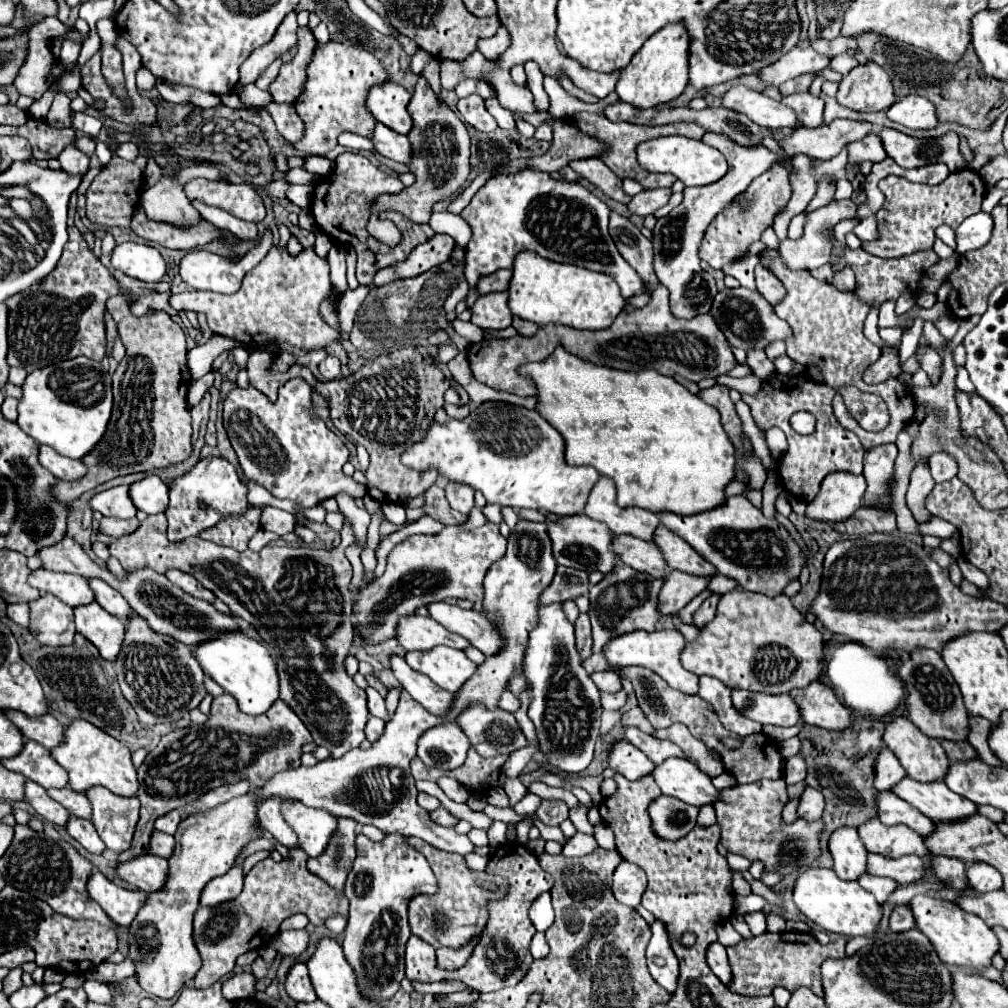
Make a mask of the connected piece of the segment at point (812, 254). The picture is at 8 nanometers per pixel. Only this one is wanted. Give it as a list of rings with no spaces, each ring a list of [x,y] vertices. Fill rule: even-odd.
[[[842,199],[842,201],[834,201],[826,207],[820,207],[816,211],[812,211],[808,215],[806,227],[804,227],[804,235],[800,239],[786,239],[780,243],[780,259],[786,267],[790,267],[792,271],[800,271],[800,269],[816,269],[824,263],[828,263],[830,257],[830,241],[826,237],[826,227],[834,227],[840,219],[848,219],[848,217],[856,217],[856,203],[852,199]]]

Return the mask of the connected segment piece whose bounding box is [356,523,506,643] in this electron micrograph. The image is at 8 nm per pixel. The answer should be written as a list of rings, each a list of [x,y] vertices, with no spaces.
[[[486,523],[474,531],[444,527],[436,535],[412,535],[410,539],[398,543],[388,555],[382,579],[370,583],[358,595],[356,621],[360,625],[360,633],[364,635],[364,643],[382,643],[394,637],[394,623],[398,623],[398,615],[410,615],[416,607],[426,603],[444,601],[446,597],[482,601],[486,571],[492,563],[502,559],[504,553],[506,539],[494,523]]]

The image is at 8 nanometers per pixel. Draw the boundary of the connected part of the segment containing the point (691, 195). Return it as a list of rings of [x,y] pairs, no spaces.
[[[706,133],[702,137],[702,141],[710,147],[716,147],[718,151],[722,151],[726,155],[728,173],[718,183],[710,183],[706,187],[686,187],[684,201],[676,209],[672,209],[670,215],[658,219],[658,223],[654,227],[654,239],[652,239],[654,271],[660,279],[660,283],[670,289],[670,309],[674,311],[674,315],[686,317],[686,319],[690,319],[698,313],[708,313],[710,303],[712,303],[714,295],[718,293],[714,277],[700,267],[700,257],[698,257],[698,249],[702,245],[706,227],[714,221],[714,217],[720,211],[726,209],[726,205],[738,193],[742,193],[752,183],[752,179],[756,179],[766,169],[770,169],[770,165],[780,161],[780,157],[770,153],[764,145],[738,147],[736,143],[730,143],[730,139],[726,139],[722,135],[714,135],[714,133]]]

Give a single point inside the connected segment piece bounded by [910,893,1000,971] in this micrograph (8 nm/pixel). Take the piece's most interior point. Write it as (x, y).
(961, 938)

